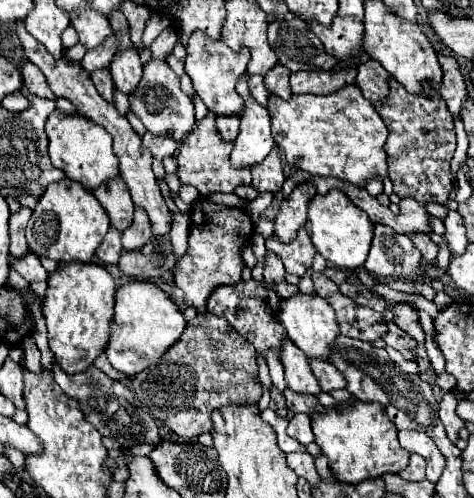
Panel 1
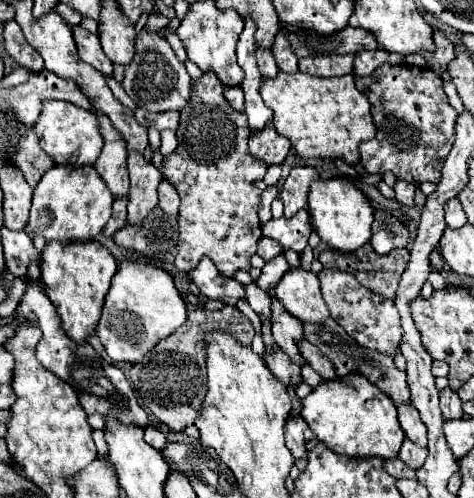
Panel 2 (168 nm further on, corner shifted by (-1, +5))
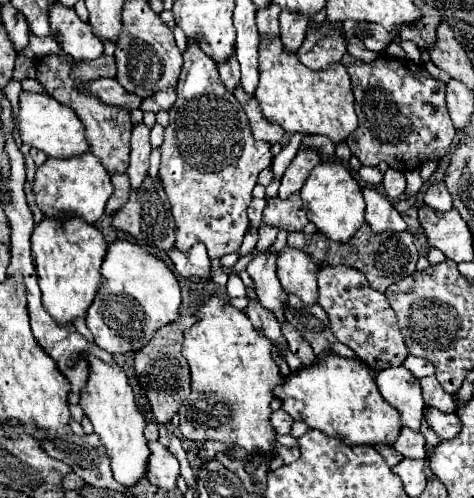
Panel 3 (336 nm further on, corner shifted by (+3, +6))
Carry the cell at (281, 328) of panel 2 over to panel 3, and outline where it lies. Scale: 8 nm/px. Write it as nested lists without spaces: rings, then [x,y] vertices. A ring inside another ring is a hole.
[[[258,252],[258,256],[248,264],[246,272],[254,280],[260,304],[266,310],[270,310],[280,324],[284,324],[286,322],[284,308],[286,308],[288,296],[276,278],[276,256],[268,252]]]

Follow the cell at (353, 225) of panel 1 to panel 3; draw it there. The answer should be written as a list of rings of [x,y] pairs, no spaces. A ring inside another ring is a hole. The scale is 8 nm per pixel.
[[[336,160],[318,164],[304,182],[300,196],[302,202],[308,202],[308,220],[314,222],[316,228],[334,242],[348,242],[364,224],[366,204],[362,200],[362,190],[350,172]]]

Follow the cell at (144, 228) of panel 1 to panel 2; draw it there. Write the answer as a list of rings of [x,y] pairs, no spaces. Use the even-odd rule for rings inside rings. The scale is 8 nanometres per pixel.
[[[128,153],[128,171],[130,171],[128,223],[138,225],[158,205],[156,187],[165,179],[144,157],[144,153]]]

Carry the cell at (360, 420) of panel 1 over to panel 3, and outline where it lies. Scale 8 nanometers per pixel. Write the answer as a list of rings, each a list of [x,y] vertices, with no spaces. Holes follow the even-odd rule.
[[[336,354],[322,356],[312,366],[304,366],[300,372],[292,372],[280,392],[282,410],[286,410],[294,420],[306,422],[310,428],[320,430],[332,438],[354,444],[394,444],[400,436],[400,416],[398,412],[380,396],[374,382],[372,370],[352,358],[342,358]]]

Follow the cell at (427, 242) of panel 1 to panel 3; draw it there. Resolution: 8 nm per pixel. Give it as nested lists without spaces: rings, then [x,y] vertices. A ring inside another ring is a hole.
[[[362,166],[358,174],[360,174],[360,178],[362,178],[368,186],[372,186],[372,188],[380,188],[380,184],[382,184],[382,172],[380,172],[378,168]]]

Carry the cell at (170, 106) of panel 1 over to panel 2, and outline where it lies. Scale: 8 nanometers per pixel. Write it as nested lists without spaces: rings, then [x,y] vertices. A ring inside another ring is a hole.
[[[140,29],[136,35],[136,53],[132,61],[124,67],[122,87],[138,107],[146,107],[148,111],[156,113],[182,109],[190,99],[190,75],[184,63],[176,57],[164,37],[146,29]]]

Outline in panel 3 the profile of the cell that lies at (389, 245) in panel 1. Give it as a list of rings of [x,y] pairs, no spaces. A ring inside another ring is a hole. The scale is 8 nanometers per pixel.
[[[364,188],[364,202],[366,202],[366,222],[370,224],[372,232],[382,234],[406,230],[406,222],[382,192],[374,188]]]

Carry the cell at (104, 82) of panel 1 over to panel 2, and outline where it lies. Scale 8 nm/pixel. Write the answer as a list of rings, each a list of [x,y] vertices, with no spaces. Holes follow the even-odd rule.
[[[74,25],[72,33],[74,33],[74,41],[76,41],[76,47],[78,47],[80,59],[90,63],[102,75],[112,75],[112,61],[108,61],[108,57],[104,57],[98,35],[86,31],[82,25]]]

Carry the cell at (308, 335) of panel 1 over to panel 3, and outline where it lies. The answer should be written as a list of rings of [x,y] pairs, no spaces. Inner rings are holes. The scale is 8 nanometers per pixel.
[[[286,246],[278,254],[278,280],[284,292],[298,296],[308,306],[318,302],[316,272],[318,266],[302,250],[294,250]]]

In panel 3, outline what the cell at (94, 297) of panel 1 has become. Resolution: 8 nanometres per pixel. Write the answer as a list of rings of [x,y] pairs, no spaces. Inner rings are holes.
[[[42,220],[34,228],[32,258],[42,290],[42,304],[58,324],[72,324],[76,318],[86,316],[104,280],[100,268],[106,248],[102,232],[84,224],[84,220],[70,220],[64,224],[56,224],[56,220]]]

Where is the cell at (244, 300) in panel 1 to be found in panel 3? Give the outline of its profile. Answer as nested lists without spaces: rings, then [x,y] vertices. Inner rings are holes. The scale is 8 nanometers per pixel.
[[[194,244],[194,248],[188,252],[180,252],[180,250],[172,248],[168,252],[168,256],[172,258],[180,276],[184,276],[184,278],[196,276],[202,280],[210,280],[210,258],[208,258],[204,244]]]

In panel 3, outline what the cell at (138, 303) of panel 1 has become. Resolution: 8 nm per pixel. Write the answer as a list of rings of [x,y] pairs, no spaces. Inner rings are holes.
[[[128,240],[110,244],[102,262],[102,276],[104,282],[88,308],[86,326],[94,342],[112,356],[138,352],[158,328],[180,316],[180,288],[176,276],[160,258],[148,254],[140,246]]]

